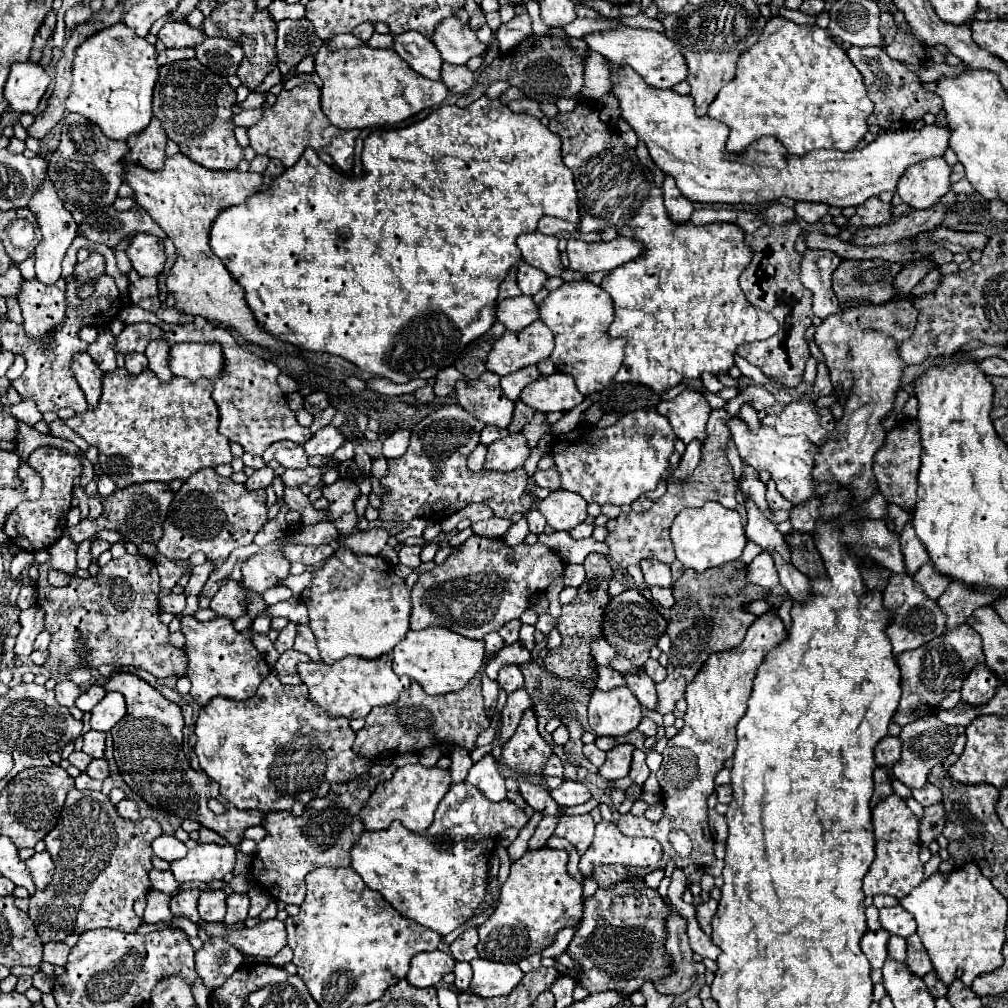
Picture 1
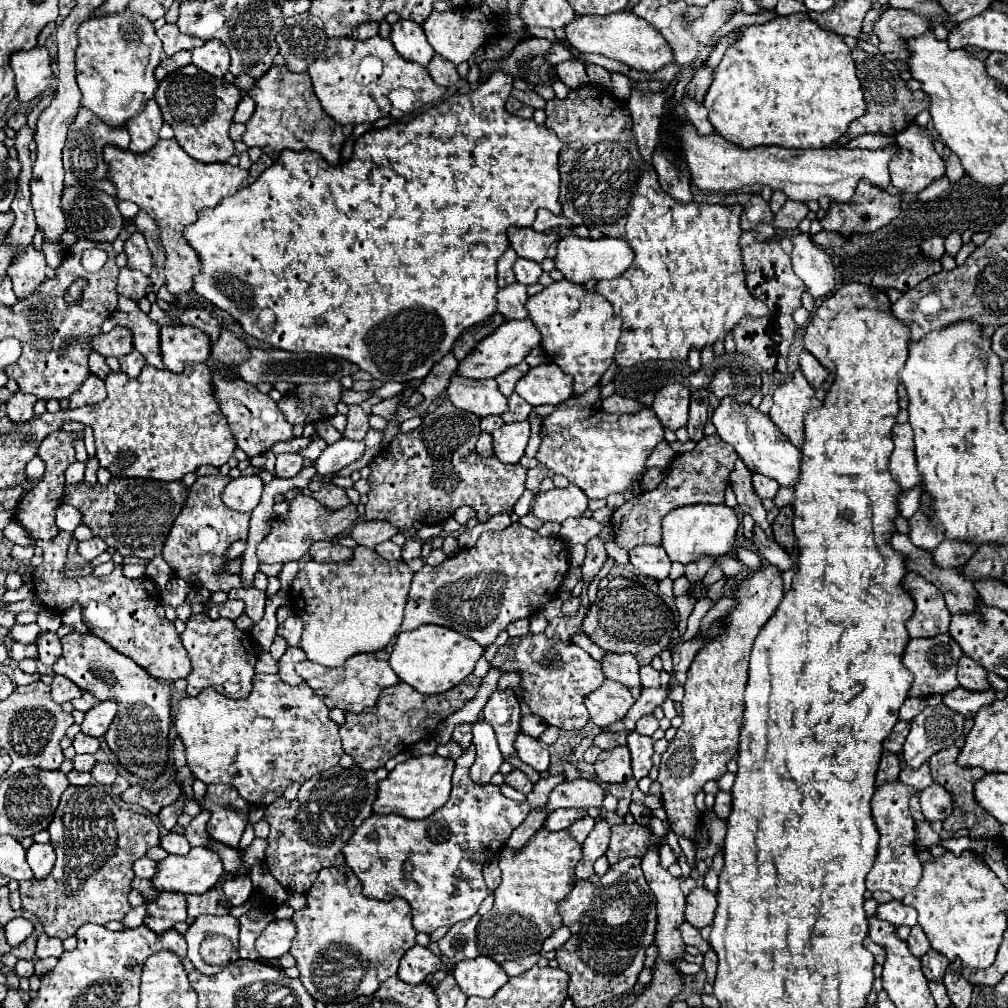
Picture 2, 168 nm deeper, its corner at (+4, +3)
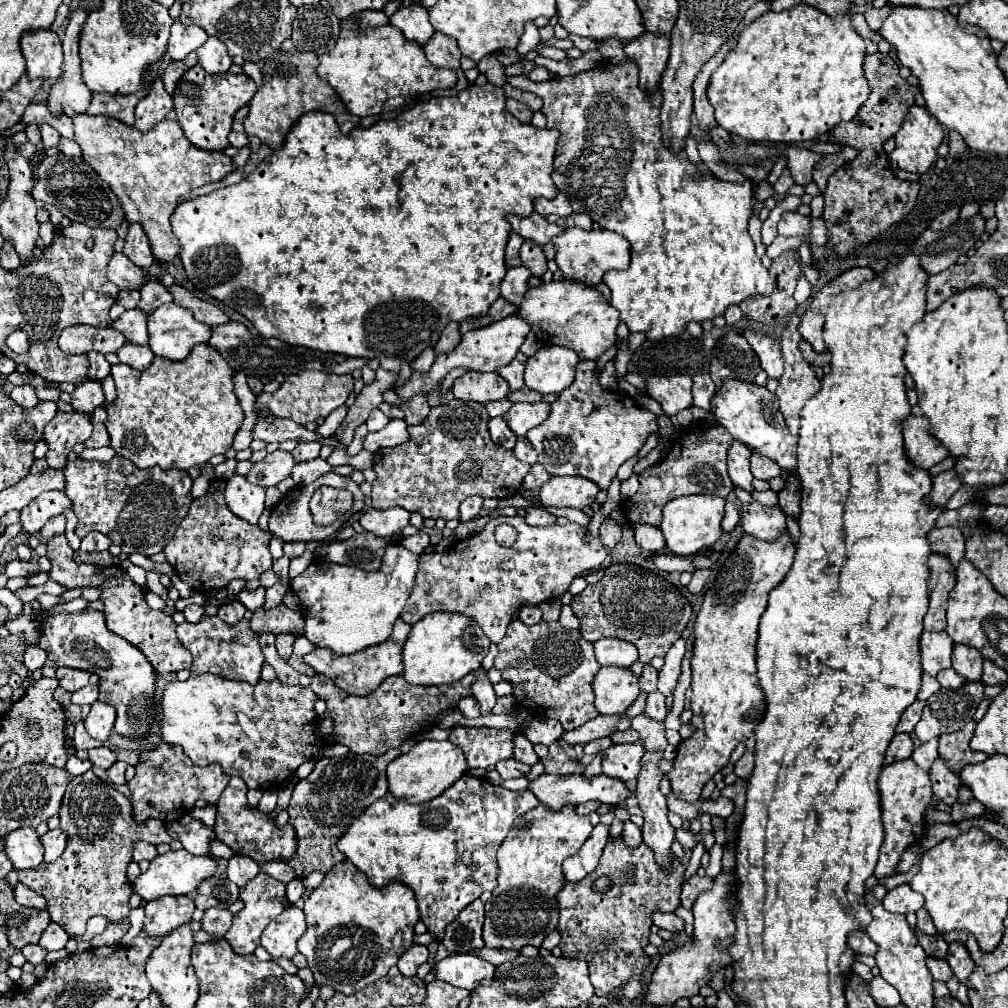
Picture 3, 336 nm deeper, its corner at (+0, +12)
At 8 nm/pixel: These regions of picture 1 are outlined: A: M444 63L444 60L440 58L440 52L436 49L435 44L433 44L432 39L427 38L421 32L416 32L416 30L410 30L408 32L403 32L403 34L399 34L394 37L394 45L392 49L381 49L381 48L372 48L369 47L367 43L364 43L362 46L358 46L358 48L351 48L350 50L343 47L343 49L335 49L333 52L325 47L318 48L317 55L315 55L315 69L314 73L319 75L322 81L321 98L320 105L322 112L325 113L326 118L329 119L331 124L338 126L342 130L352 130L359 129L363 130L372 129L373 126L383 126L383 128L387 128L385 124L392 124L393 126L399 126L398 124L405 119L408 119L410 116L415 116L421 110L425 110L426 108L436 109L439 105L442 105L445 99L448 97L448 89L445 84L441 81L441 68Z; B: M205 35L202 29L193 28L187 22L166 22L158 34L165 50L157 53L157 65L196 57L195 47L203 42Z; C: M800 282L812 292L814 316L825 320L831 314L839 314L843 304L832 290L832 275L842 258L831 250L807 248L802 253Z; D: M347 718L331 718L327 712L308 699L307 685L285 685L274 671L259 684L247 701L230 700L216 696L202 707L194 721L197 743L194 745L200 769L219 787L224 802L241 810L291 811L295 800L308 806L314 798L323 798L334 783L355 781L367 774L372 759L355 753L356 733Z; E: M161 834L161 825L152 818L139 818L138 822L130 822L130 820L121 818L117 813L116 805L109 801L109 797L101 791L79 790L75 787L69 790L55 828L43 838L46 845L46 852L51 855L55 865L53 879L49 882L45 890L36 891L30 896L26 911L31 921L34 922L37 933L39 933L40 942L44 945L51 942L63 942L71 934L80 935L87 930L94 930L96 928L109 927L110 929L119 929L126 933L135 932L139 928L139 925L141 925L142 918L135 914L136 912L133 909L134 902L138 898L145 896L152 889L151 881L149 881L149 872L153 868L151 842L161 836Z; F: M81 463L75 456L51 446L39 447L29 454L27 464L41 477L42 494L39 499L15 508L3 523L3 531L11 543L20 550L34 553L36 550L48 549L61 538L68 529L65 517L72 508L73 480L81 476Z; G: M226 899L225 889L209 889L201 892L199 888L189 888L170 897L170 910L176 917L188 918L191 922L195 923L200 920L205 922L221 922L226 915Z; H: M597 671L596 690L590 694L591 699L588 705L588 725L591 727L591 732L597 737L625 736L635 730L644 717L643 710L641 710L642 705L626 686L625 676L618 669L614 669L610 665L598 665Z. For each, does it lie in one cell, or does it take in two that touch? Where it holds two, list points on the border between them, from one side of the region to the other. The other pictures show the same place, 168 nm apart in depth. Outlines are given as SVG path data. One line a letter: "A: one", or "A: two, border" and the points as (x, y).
A: two, border (391, 49), (416, 72), (425, 77), (440, 81)
B: two, border (165, 47), (180, 48), (194, 47)
C: one
D: one
E: one
F: one
G: two, border (202, 892), (198, 896), (197, 901), (197, 913), (200, 919)
H: two, border (625, 685), (618, 685), (605, 690), (596, 689)

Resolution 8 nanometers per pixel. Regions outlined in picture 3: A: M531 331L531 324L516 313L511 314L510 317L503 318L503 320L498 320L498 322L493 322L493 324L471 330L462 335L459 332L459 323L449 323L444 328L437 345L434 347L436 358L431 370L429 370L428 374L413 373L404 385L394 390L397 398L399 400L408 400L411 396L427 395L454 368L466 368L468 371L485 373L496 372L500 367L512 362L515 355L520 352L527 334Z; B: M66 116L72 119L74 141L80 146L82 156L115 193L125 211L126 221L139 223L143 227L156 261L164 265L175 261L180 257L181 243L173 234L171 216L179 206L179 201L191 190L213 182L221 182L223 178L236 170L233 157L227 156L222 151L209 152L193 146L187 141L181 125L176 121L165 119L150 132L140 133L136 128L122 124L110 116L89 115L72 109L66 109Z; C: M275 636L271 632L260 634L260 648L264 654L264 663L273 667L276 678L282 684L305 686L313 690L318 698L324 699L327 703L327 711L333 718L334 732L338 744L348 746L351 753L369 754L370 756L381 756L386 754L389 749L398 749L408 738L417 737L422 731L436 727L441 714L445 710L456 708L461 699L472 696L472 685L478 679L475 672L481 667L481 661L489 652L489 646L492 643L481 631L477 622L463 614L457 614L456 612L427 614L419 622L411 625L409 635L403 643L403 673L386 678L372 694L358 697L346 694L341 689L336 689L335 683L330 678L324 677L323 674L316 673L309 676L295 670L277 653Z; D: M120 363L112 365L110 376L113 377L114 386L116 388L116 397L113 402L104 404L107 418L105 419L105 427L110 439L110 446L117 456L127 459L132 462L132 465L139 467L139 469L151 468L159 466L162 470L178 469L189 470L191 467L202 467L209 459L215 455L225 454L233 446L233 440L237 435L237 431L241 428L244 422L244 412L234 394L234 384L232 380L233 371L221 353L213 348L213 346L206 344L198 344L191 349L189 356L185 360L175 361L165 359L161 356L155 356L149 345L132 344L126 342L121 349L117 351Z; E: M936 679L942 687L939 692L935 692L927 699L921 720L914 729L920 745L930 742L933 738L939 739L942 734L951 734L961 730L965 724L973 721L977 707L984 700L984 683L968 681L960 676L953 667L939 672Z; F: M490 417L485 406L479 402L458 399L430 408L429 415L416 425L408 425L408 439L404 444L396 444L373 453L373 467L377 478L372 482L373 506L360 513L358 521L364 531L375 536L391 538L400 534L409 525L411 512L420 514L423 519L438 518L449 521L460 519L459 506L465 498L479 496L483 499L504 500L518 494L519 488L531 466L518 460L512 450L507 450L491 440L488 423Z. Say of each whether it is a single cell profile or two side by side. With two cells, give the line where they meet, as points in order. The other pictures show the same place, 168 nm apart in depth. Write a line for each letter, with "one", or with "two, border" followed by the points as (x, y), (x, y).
A: two, border (462, 335), (451, 351), (436, 356)
B: one
C: two, border (474, 672), (467, 673), (451, 683), (439, 685), (415, 685), (407, 682), (402, 674)
D: two, border (155, 356), (147, 369), (140, 370), (126, 363), (120, 363)
E: two, border (968, 681), (957, 689), (941, 687)
F: two, border (372, 507), (384, 509), (391, 506), (399, 506), (410, 513)

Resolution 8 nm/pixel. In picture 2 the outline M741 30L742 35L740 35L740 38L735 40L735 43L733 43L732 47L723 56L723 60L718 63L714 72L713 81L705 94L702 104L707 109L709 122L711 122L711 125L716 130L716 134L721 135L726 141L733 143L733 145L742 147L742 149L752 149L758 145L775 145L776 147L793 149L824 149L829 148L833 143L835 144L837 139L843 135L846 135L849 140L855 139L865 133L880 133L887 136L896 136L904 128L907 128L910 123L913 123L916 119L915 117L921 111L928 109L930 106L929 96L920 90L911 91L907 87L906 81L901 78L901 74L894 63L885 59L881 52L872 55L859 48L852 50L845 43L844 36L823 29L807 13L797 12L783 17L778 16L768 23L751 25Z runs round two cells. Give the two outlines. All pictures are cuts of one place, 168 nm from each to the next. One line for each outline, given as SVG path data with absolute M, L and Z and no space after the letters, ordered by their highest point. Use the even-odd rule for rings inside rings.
M807 13L775 17L762 25L742 28L742 35L718 63L702 104L716 134L742 149L775 145L793 149L824 149L846 135L850 123L866 111L852 49L844 36L823 29Z
M858 48L852 50L852 58L855 60L856 75L861 82L866 111L859 119L850 123L846 132L847 139L852 140L865 133L899 135L904 128L914 122L921 111L929 108L929 96L920 90L911 91L894 63L885 59L881 52L872 55Z

